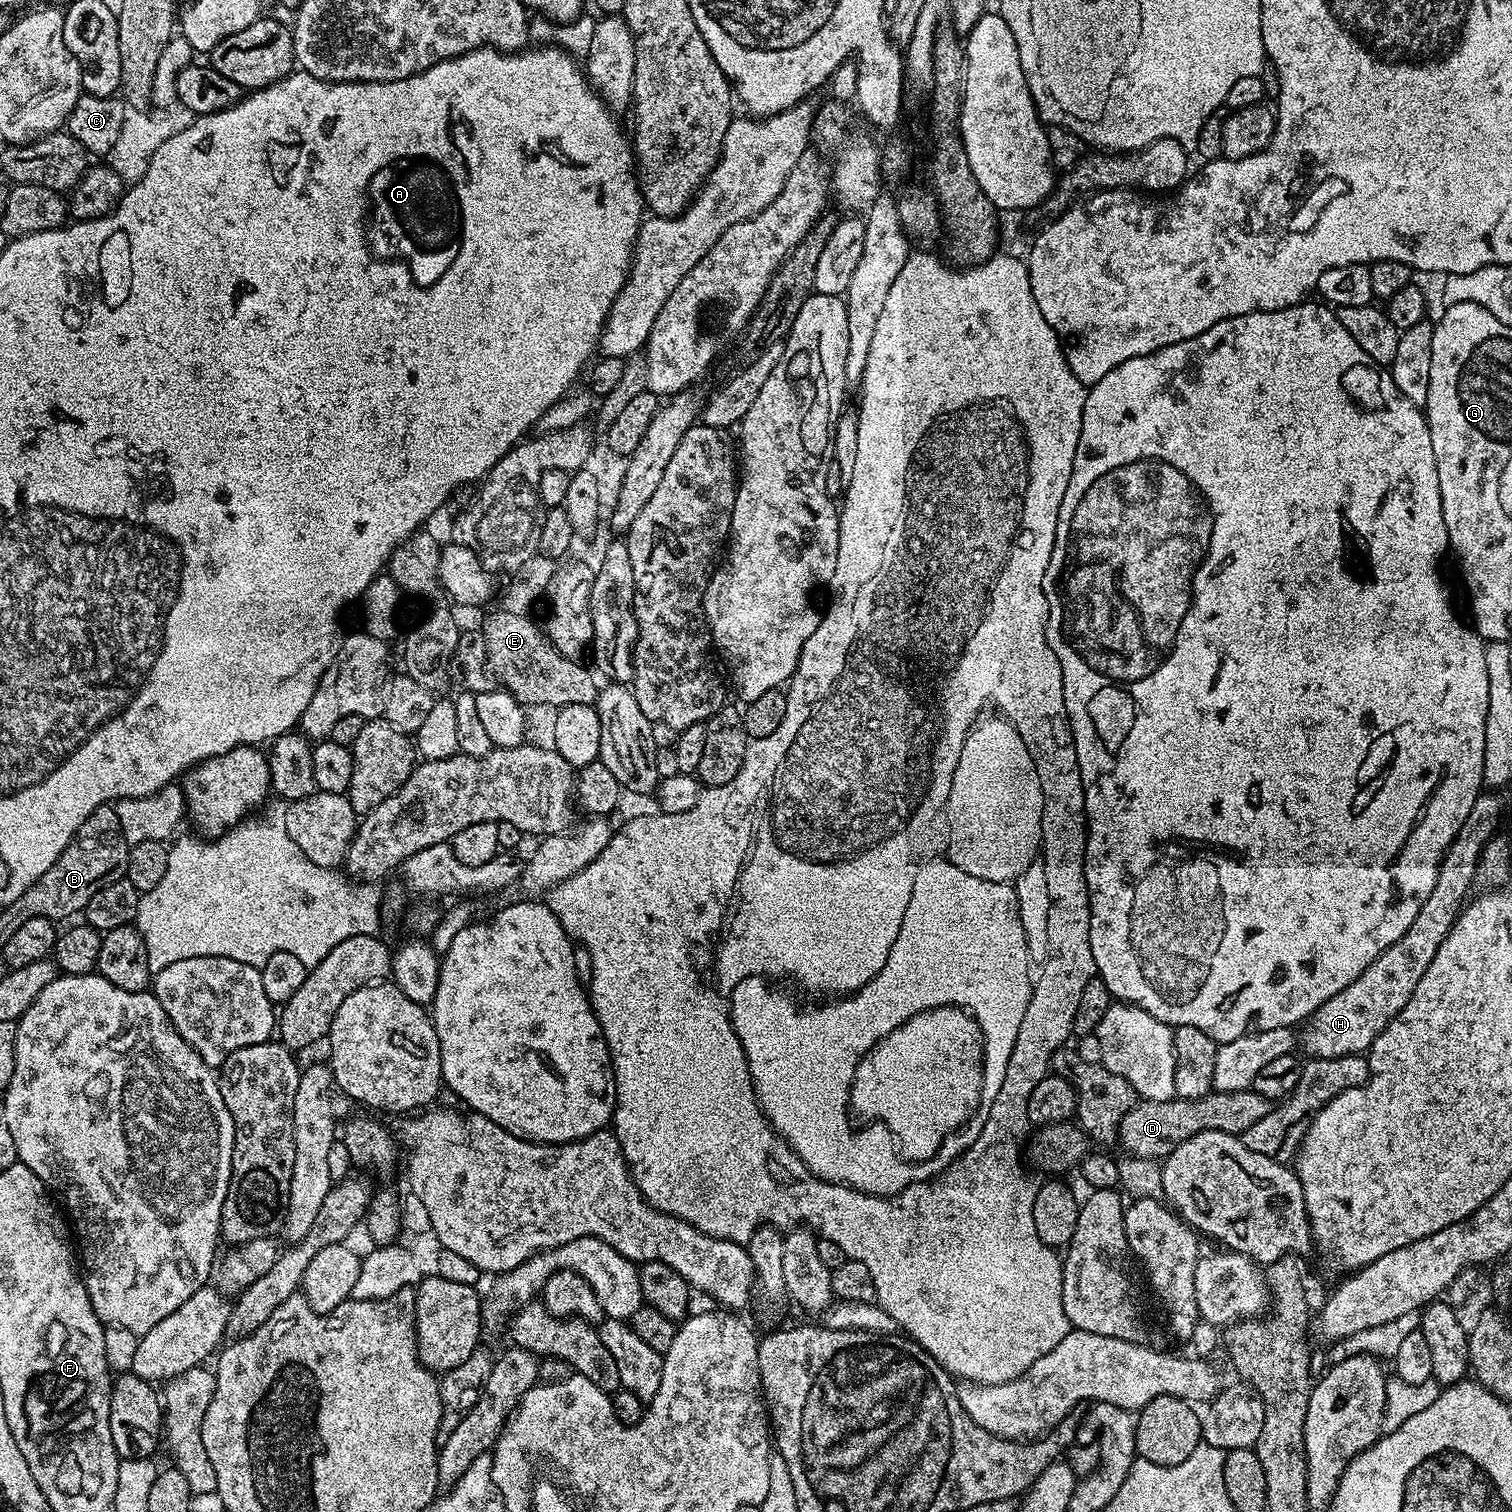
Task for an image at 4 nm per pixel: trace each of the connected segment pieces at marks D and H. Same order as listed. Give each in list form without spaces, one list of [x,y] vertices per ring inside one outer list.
[[[1251,1088],[1233,1092],[1213,1090],[1207,1096],[1199,1096],[1193,1100],[1140,1100],[1122,1118],[1118,1144],[1125,1148],[1128,1156],[1159,1161],[1182,1142],[1194,1138],[1194,1134],[1225,1132],[1231,1136],[1243,1137],[1244,1132],[1257,1122],[1262,1122],[1262,1118],[1266,1118],[1266,1114],[1270,1114],[1273,1107],[1273,1101],[1262,1098],[1262,1094],[1252,1091]]]
[[[1484,790],[1474,806],[1470,806],[1470,814],[1466,814],[1466,822],[1462,822],[1462,830],[1450,842],[1446,854],[1438,868],[1438,882],[1434,882],[1434,890],[1430,898],[1418,910],[1418,918],[1410,922],[1410,930],[1394,946],[1390,946],[1346,990],[1334,994],[1330,1002],[1322,1002],[1318,1010],[1303,1025],[1303,1055],[1317,1060],[1318,1058],[1338,1058],[1339,1056],[1358,1056],[1367,1053],[1372,1047],[1374,1038],[1390,1026],[1390,1022],[1400,1013],[1402,1006],[1410,1002],[1410,994],[1422,982],[1422,974],[1426,974],[1426,966],[1434,962],[1434,954],[1438,954],[1438,946],[1446,938],[1446,934],[1454,926],[1454,922],[1464,911],[1469,899],[1468,891],[1474,888],[1476,871],[1484,847],[1497,835],[1496,827],[1500,824],[1500,815],[1504,812],[1504,800],[1499,791]]]

